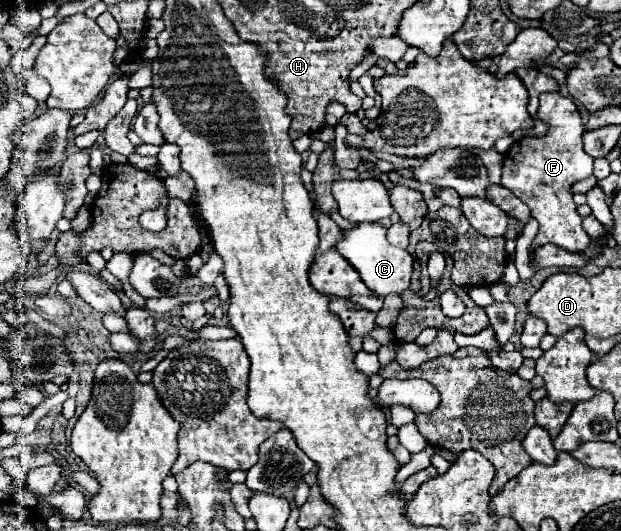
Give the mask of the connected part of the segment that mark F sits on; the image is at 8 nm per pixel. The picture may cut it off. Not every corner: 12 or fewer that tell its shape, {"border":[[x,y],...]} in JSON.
{"border":[[542,93],[539,143],[504,153],[500,185],[540,225],[530,253],[590,237],[572,185],[592,175],[574,101]]}

